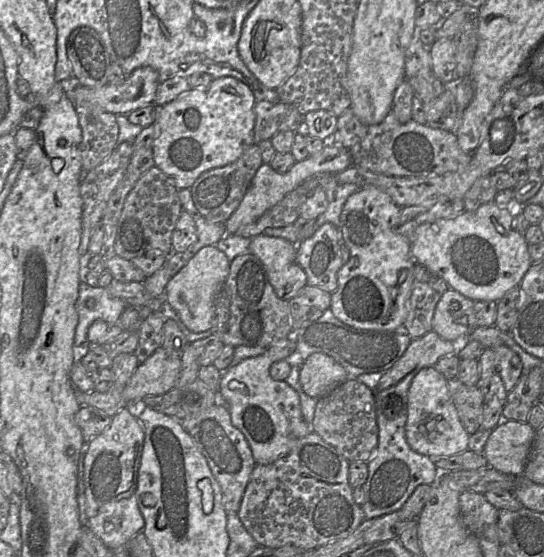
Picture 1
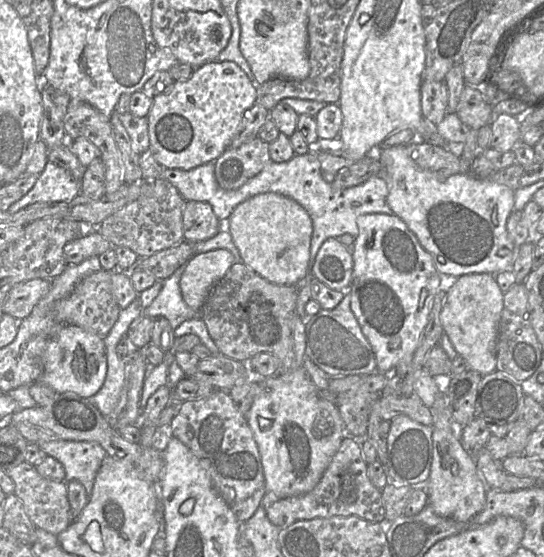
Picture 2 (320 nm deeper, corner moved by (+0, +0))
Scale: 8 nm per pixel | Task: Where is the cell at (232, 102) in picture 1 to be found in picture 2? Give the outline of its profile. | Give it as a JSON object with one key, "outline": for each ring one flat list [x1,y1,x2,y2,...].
{"outline":[[210,61,195,67,186,81,175,81,168,94,153,98,148,134,154,159,164,168,191,170,214,162,229,147,244,113,257,102,257,88,232,61]]}

